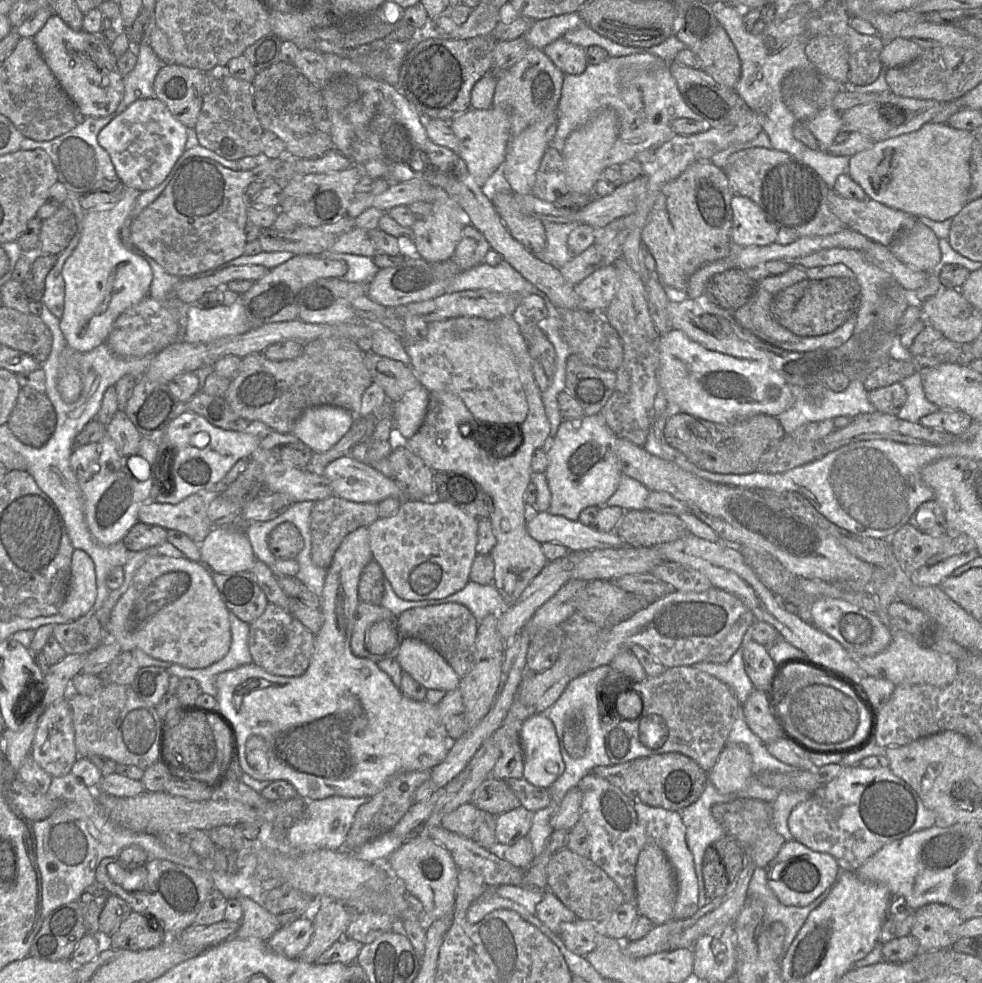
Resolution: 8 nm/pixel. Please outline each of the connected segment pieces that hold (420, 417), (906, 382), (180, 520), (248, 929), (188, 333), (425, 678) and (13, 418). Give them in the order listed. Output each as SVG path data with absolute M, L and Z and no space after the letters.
M422 385L407 391L400 401L393 403L392 416L400 433L400 441L410 439L422 426L430 399L430 392Z
M916 372L900 381L907 392L907 401L896 415L902 420L918 423L919 420L936 412L939 407L930 402L924 393L923 374Z
M192 494L177 504L147 501L138 510L139 522L178 530L200 545L212 530L207 504L199 494Z
M240 896L237 899L243 910L243 918L238 931L233 937L238 939L257 938L267 942L282 926L259 903L245 896Z
M242 298L229 306L219 305L212 309L191 304L187 312L184 341L209 343L222 337L243 334L252 329L244 309Z
M405 636L396 657L403 672L409 673L427 689L457 689L460 677L433 648L423 641Z
M21 387L7 425L25 445L40 448L55 431L57 416L53 404L45 393Z

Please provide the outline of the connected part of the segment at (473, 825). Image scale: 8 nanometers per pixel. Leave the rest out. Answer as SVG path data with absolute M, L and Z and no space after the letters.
M467 802L445 815L441 826L446 830L474 840L485 813L471 802Z

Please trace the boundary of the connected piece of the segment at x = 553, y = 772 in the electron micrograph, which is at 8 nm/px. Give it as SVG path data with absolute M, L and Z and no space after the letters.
M535 713L520 725L519 735L524 753L523 777L534 786L549 788L565 770L553 722L545 713Z

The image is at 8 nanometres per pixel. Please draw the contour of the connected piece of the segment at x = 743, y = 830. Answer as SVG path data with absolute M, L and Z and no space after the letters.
M739 798L731 802L713 805L711 813L722 826L726 835L737 839L743 848L751 849L751 855L756 867L766 868L786 842L773 826L771 803L753 798Z

